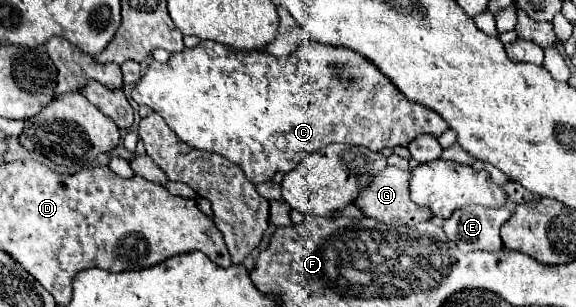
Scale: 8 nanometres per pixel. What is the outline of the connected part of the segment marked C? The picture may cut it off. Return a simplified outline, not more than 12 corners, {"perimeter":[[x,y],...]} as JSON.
{"perimeter":[[201,41],[131,99],[253,185],[449,129],[357,51]]}

